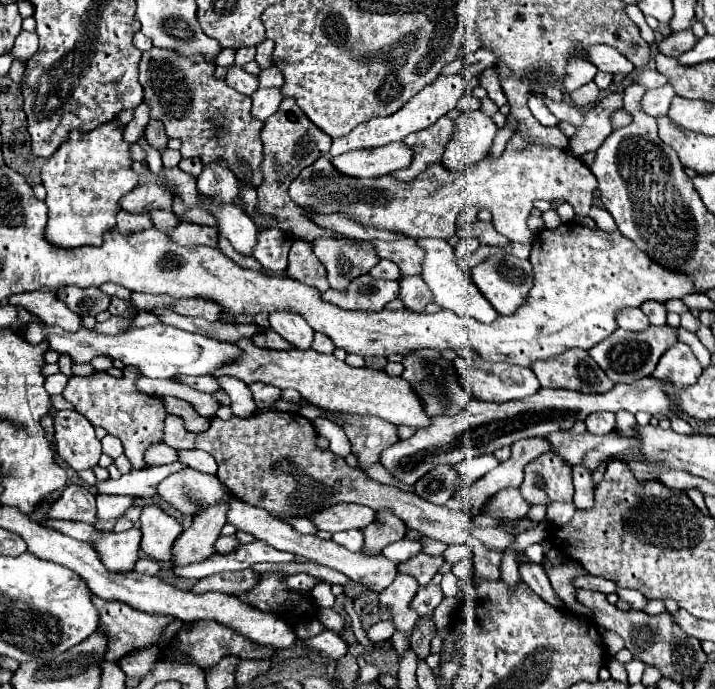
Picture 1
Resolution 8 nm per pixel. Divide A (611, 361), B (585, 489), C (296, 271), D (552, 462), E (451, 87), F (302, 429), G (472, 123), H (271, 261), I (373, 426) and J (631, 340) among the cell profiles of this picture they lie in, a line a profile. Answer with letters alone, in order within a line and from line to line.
A J
B
C
D
E
F
G
H
I

